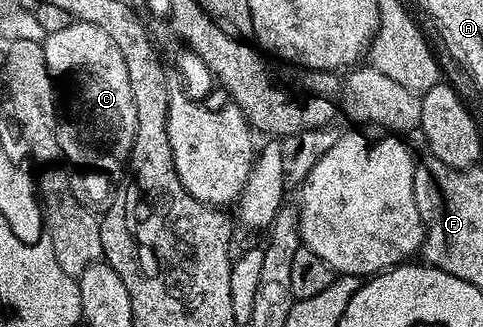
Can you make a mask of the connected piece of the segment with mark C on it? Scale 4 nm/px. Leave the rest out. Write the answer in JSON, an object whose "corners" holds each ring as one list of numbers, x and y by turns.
{"corners":[[75,21,67,29,62,29,60,33,51,33,46,35,43,40,45,56,47,57,47,69,54,80,61,81,66,79,69,87,73,90,73,104,69,107,69,116,62,118,59,123,59,134,61,136,61,153,67,160,78,163,81,167,94,167,97,171,117,171,120,167,124,168,129,162,129,155,133,152,133,142,135,141,135,129,137,128,137,118,135,117,135,97,131,97,131,81,127,81,127,61,123,61,123,53,119,53,119,45,115,45,115,41,111,41,111,37,107,37,107,33,103,33,103,29,99,29,90,23,82,23]]}

